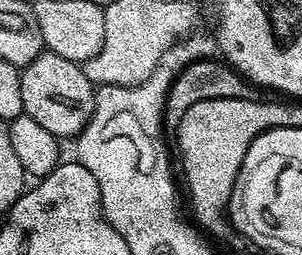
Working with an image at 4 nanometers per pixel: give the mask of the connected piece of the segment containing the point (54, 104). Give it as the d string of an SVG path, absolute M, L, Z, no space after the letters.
M43 52L20 71L22 108L46 132L61 140L75 139L86 128L96 107L96 90L86 80L81 63L66 60L66 56Z

